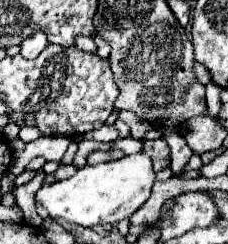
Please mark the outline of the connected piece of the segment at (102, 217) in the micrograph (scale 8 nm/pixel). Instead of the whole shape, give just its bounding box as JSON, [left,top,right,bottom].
[35,153,155,227]

